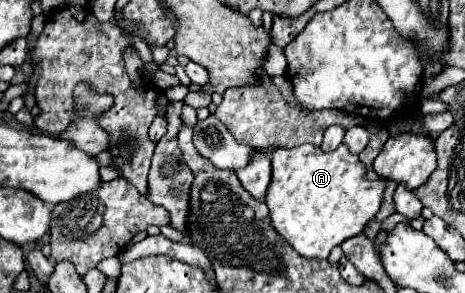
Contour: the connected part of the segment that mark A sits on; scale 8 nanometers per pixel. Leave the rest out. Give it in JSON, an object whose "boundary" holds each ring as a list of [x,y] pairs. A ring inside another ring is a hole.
{"boundary":[[[315,145],[277,149],[271,155],[271,165],[273,183],[265,197],[271,223],[303,257],[329,257],[335,245],[359,235],[383,203],[385,181],[369,181],[367,167],[345,145],[339,145],[331,153]]]}

